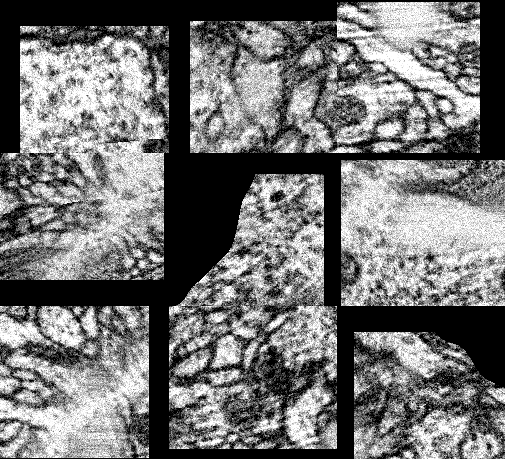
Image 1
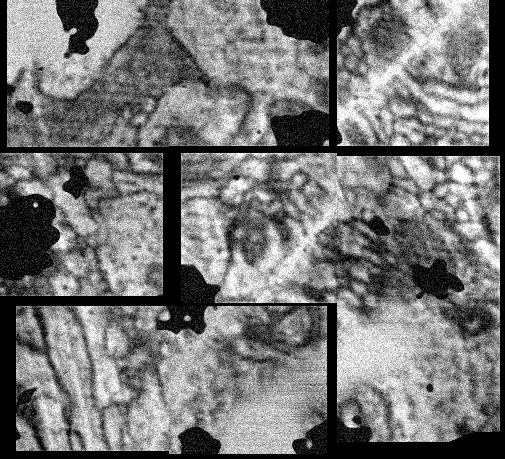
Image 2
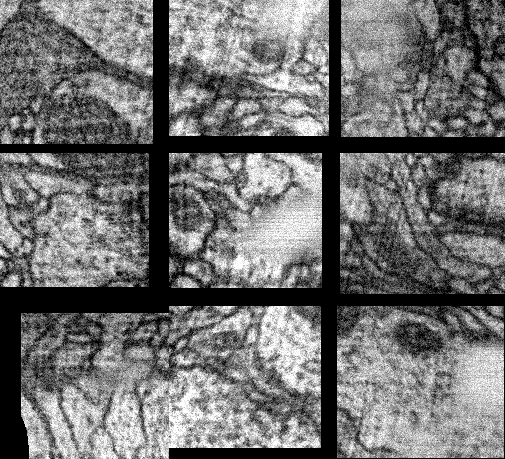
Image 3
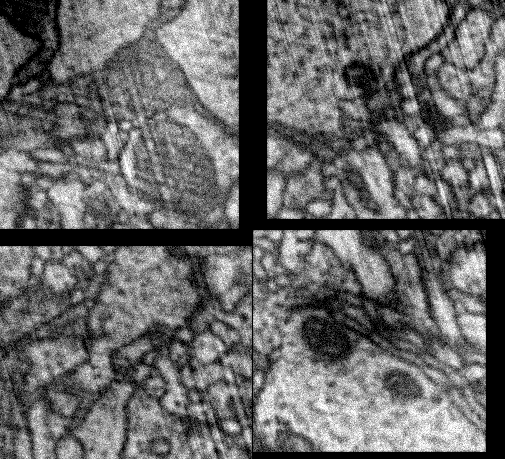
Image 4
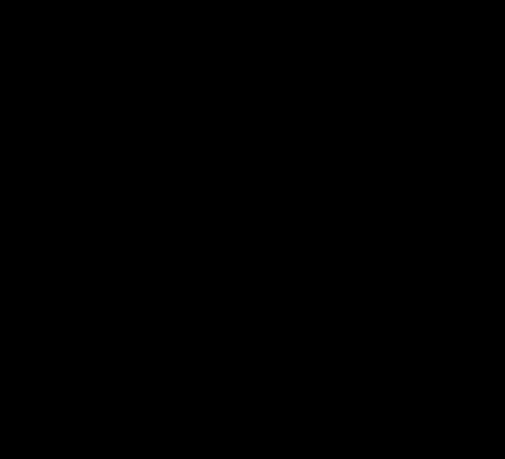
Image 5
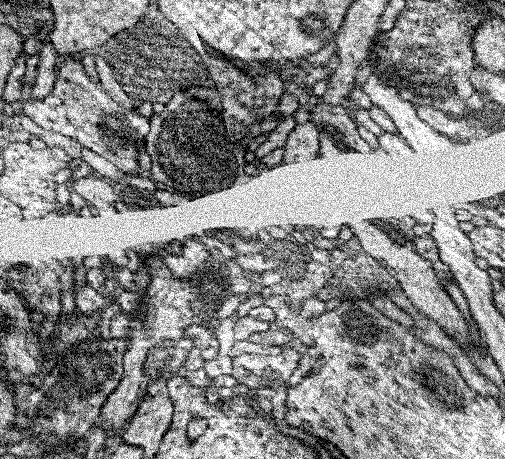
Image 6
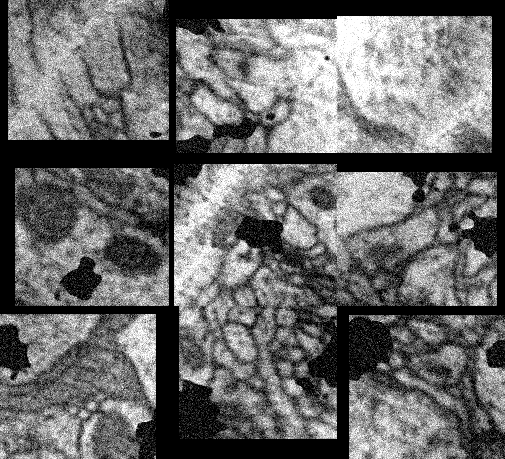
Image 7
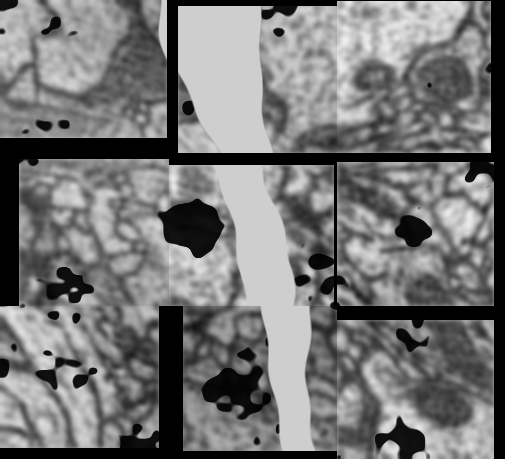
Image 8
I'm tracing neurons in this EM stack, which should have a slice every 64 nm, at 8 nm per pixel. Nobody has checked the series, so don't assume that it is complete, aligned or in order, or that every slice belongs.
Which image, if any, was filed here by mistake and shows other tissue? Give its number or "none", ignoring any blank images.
none

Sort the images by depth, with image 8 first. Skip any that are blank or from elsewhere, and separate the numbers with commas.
8, 2, 7, 3, 4, 1, 6

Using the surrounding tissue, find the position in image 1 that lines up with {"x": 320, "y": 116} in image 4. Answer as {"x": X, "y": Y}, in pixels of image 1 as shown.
{"x": 361, "y": 235}

